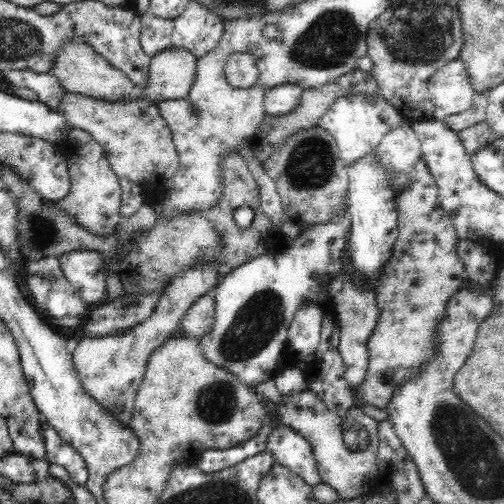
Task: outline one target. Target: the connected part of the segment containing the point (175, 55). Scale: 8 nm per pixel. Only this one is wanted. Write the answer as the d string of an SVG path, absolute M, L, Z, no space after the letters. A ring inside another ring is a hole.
M168 47L150 60L148 80L143 89L146 98L162 102L186 98L196 76L199 58L180 47Z

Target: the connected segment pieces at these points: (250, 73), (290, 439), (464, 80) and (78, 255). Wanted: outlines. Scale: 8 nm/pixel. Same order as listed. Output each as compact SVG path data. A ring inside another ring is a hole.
M247 52L232 53L227 58L225 77L231 90L251 87L257 81L258 75L254 57Z
M278 426L266 439L267 449L275 462L302 477L310 486L322 483L310 443L288 426Z
M458 58L447 62L444 66L441 66L429 80L429 95L435 106L433 118L438 121L443 121L447 116L456 116L468 110L468 108L472 106L474 93L462 59Z
M73 250L59 257L64 276L72 283L76 293L86 304L101 302L106 294L109 274L104 269L104 259L96 250Z

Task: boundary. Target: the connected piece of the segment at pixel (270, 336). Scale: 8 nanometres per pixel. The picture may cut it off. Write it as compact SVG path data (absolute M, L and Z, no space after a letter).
M347 209L342 210L330 222L308 226L295 240L283 238L277 248L268 254L252 258L246 264L234 268L232 272L221 276L213 290L216 308L214 322L210 330L197 341L204 359L236 375L246 386L255 387L265 380L274 379L278 374L278 358L287 344L287 334L300 304L314 302L319 306L328 303L328 293L324 293L322 283L326 277L342 272L342 260L346 258L346 236L351 230L351 218Z

